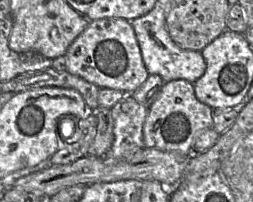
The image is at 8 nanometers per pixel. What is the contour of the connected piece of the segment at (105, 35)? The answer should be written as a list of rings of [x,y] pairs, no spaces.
[[[102,18],[89,21],[86,29],[71,43],[65,53],[67,69],[100,88],[133,93],[149,77],[131,21],[124,18]]]

